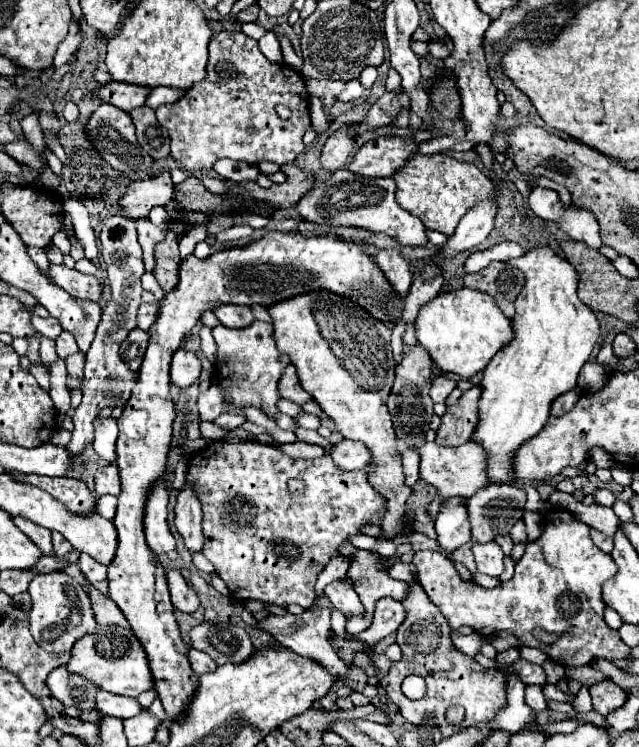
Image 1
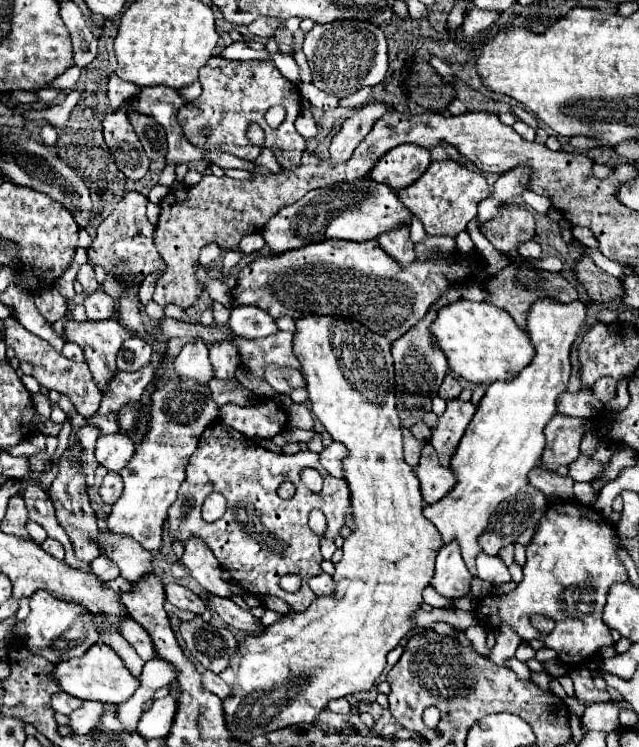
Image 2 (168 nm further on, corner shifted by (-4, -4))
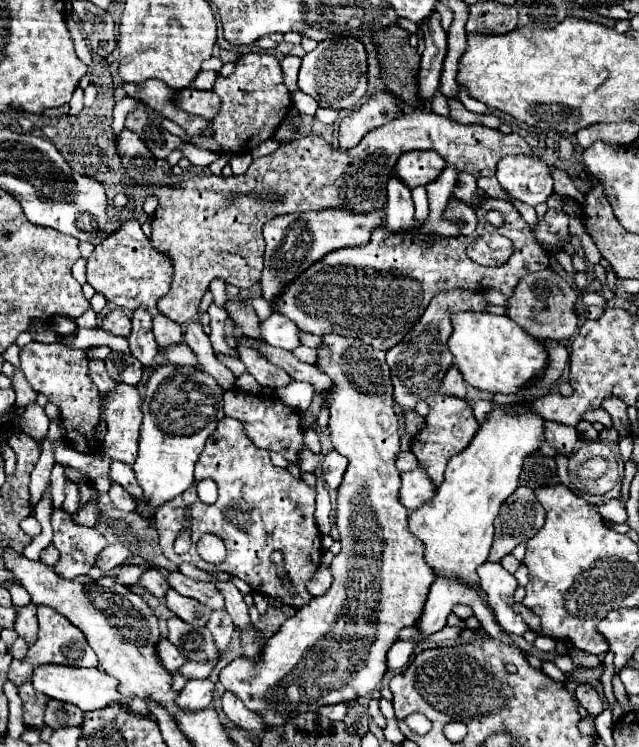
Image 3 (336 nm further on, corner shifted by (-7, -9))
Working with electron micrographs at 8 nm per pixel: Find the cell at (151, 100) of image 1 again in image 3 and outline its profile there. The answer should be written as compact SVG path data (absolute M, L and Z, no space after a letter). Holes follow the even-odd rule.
M202 71L202 73L200 73L196 79L194 79L192 87L194 87L194 89L202 89L202 91L212 89L217 75L218 73L215 71Z

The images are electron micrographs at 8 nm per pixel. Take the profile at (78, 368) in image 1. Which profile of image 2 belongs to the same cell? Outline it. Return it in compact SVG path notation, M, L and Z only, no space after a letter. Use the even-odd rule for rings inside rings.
M9 316L9 318L5 320L5 330L7 330L7 334L5 334L5 344L15 350L15 358L17 358L19 362L29 362L29 364L33 366L33 378L35 378L43 388L47 388L47 390L57 390L59 394L65 394L65 396L71 400L71 404L75 406L77 414L81 414L81 416L85 416L85 418L93 416L93 414L99 410L101 392L99 392L99 388L95 386L95 382L93 382L93 378L91 378L91 372L87 370L87 364L85 364L85 362L79 364L79 362L65 358L65 356L63 356L61 352L57 352L49 342L45 342L45 340L41 340L39 336L27 332L13 316Z

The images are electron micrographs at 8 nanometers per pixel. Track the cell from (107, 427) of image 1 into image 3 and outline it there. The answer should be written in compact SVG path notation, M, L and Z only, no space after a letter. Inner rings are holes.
M114 461L110 465L110 479L114 483L120 483L132 497L140 497L142 495L142 489L134 477L134 469L128 465L128 463L122 463L122 461Z

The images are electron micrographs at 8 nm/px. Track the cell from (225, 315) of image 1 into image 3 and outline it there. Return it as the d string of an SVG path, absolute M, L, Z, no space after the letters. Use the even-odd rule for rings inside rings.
M272 311L272 315L264 321L260 321L260 335L268 345L292 351L294 347L300 345L298 341L298 327L286 319L284 315Z

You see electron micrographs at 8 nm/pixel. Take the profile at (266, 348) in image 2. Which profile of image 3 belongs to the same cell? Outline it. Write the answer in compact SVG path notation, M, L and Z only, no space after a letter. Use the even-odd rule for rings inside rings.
M298 345L294 349L294 357L304 361L304 363L316 363L316 349L310 349L306 345Z

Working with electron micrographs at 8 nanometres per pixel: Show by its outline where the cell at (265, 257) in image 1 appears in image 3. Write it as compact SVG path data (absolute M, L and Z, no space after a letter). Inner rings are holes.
M488 199L482 207L488 211L498 211L504 217L504 225L494 227L486 221L486 215L478 209L476 237L484 233L506 235L512 245L512 257L500 267L484 267L466 255L472 237L438 237L428 235L416 225L414 231L394 235L386 227L372 231L372 239L364 247L346 247L332 251L318 263L310 265L294 283L282 289L282 295L274 299L272 309L288 317L298 325L300 331L312 335L338 333L344 337L360 337L364 343L388 351L404 339L404 335L418 323L422 313L434 295L448 289L500 289L506 297L512 295L516 283L526 273L548 269L550 257L534 239L532 229L516 211L516 207L504 199Z

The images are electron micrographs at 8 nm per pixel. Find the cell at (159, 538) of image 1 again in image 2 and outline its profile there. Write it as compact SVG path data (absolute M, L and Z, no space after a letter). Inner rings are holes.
M163 378L151 394L149 412L147 434L137 442L129 466L119 470L125 486L121 498L113 504L107 528L111 534L131 536L145 550L159 550L163 522L169 506L177 500L179 486L185 480L189 456L195 452L203 430L219 416L219 406L213 402L207 384L199 384L189 378Z

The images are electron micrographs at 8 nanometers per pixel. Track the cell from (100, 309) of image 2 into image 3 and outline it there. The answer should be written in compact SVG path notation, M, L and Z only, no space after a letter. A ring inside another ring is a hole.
M112 309L104 319L102 319L102 329L106 333L112 333L112 335L120 335L120 337L128 337L130 335L130 329L132 329L132 323L130 323L130 317L120 309Z

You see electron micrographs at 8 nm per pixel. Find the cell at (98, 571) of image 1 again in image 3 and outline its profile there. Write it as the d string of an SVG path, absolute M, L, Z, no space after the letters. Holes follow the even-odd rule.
M138 561L138 565L122 565L118 569L118 573L114 575L114 581L116 583L122 583L122 585L134 585L138 581L138 577L142 575L142 571L146 567L154 567L154 563L148 563L148 561Z

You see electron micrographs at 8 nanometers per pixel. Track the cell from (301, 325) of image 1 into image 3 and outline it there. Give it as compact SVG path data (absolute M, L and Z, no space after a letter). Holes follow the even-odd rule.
M330 333L322 337L316 367L332 379L332 391L324 393L324 405L330 413L328 431L334 449L348 457L348 469L338 487L336 499L342 551L330 565L334 581L326 595L310 599L294 617L286 619L286 623L266 639L258 661L242 655L220 671L220 683L224 689L238 695L246 709L258 713L266 727L294 721L302 713L318 713L324 705L350 703L370 695L388 669L388 649L396 643L398 633L404 627L418 623L418 615L422 615L422 607L426 605L428 589L436 577L434 569L424 559L422 541L410 535L410 511L398 503L400 471L396 469L396 457L400 453L400 433L386 353L362 343L360 339L346 339L344 335Z

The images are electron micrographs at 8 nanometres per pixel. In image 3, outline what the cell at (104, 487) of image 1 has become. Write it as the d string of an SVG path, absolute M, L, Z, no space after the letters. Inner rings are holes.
M112 483L108 495L110 495L110 499L112 499L112 503L114 503L116 509L122 509L122 511L126 511L126 513L134 511L134 505L136 505L136 503L134 503L134 499L130 499L130 493L126 493L126 491L122 489L122 485Z

